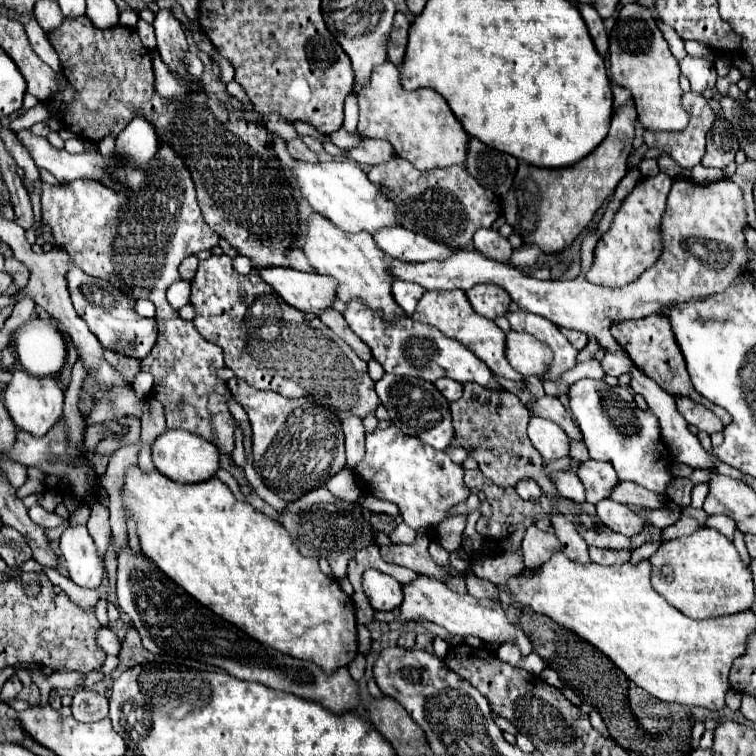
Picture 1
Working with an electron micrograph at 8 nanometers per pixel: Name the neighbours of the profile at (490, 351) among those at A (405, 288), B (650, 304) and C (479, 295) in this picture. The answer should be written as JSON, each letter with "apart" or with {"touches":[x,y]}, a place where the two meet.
{"A":{"touches":[417,302]},"B":{"touches":[447,289]},"C":{"touches":[474,309]}}

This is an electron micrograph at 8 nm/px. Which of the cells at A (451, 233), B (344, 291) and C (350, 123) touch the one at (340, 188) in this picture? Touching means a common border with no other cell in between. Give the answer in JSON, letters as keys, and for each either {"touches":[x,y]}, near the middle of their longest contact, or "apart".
{"A":{"touches":[384,196]},"B":{"touches":[339,226]},"C":"apart"}

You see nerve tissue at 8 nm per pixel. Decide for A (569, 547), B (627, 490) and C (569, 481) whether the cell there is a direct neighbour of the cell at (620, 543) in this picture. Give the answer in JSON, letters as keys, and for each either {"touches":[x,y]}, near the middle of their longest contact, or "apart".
{"A":{"touches":[572,522]},"B":"apart","C":{"touches":[574,502]}}

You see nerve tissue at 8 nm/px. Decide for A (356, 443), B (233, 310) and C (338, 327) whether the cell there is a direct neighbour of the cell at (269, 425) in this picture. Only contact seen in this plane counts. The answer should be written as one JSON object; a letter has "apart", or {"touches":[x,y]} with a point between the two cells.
{"A":{"touches":[343,440]},"B":{"touches":[259,388]},"C":"apart"}

